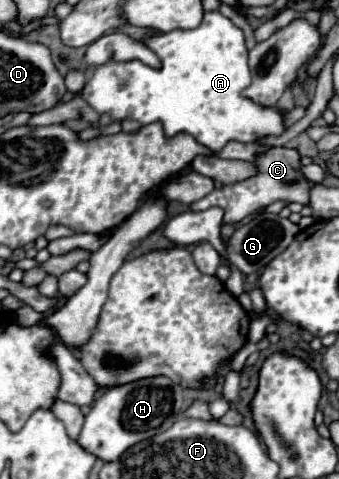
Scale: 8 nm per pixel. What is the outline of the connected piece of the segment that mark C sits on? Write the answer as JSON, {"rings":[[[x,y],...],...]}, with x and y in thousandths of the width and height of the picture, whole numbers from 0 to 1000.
{"rings":[[[805,305],[782,317],[764,317],[746,334],[758,363],[740,372],[723,372],[711,380],[693,384],[670,384],[652,392],[634,392],[622,405],[611,405],[605,413],[581,418],[563,426],[569,443],[593,443],[611,438],[622,430],[646,430],[664,438],[658,447],[658,468],[693,468],[711,463],[723,451],[746,447],[764,434],[782,434],[794,426],[805,426],[811,418],[835,418],[835,422],[882,422],[894,430],[912,426],[912,401],[929,388],[929,380],[906,376],[888,363],[888,326],[876,313],[864,309],[841,309],[841,305]]]}

